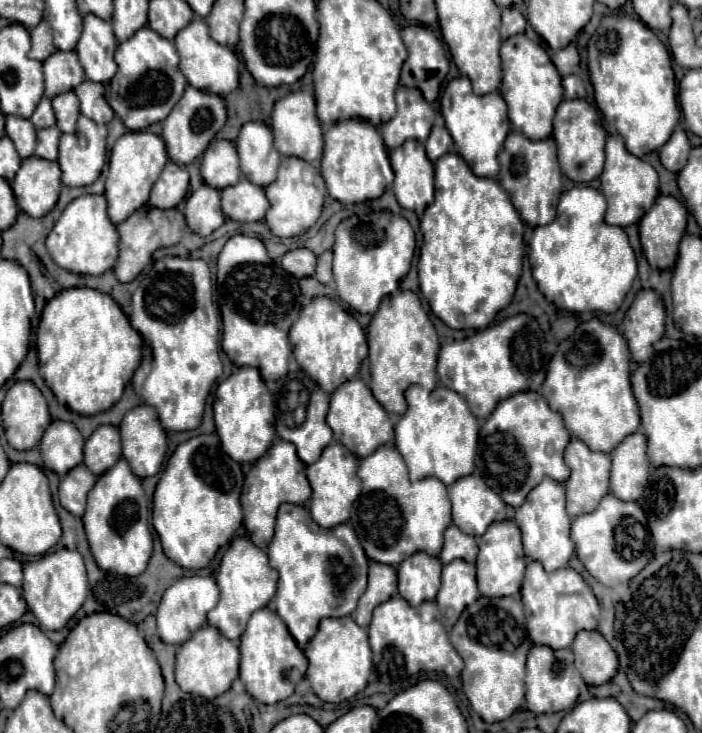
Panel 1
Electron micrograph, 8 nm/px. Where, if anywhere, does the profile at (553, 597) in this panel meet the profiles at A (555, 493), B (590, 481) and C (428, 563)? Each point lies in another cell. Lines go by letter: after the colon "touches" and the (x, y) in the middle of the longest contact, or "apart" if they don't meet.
A: touches (543, 565)
B: apart
C: apart

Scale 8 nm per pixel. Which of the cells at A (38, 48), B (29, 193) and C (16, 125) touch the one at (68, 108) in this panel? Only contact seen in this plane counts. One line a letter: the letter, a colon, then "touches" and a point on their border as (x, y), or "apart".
A: apart
B: apart
C: apart

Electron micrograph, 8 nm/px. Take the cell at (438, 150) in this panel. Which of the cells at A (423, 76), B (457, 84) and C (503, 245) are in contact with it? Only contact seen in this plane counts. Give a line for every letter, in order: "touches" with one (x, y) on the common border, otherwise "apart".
A: apart
B: touches (448, 132)
C: touches (443, 155)

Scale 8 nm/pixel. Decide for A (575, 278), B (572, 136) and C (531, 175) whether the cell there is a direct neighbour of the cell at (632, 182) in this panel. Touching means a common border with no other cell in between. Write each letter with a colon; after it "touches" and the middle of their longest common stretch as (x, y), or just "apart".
A: touches (606, 210)
B: touches (604, 154)
C: apart

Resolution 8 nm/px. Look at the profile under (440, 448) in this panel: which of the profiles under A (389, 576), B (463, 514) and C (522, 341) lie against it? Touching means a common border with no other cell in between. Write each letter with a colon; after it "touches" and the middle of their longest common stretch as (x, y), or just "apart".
A: apart
B: touches (462, 477)
C: touches (463, 398)

